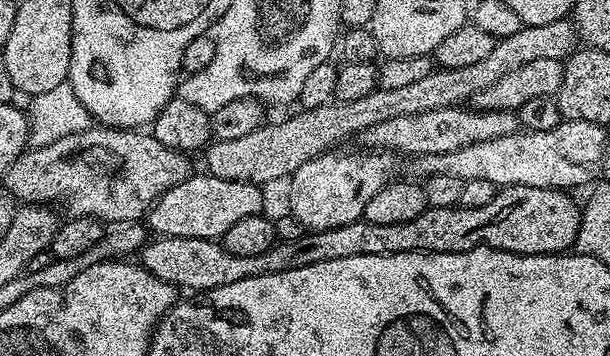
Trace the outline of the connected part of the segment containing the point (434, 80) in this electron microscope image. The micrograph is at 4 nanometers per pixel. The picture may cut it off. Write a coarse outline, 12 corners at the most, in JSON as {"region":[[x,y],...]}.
{"region":[[572,19],[502,35],[483,62],[213,140],[204,171],[266,186],[378,122],[464,105],[579,47]]}

